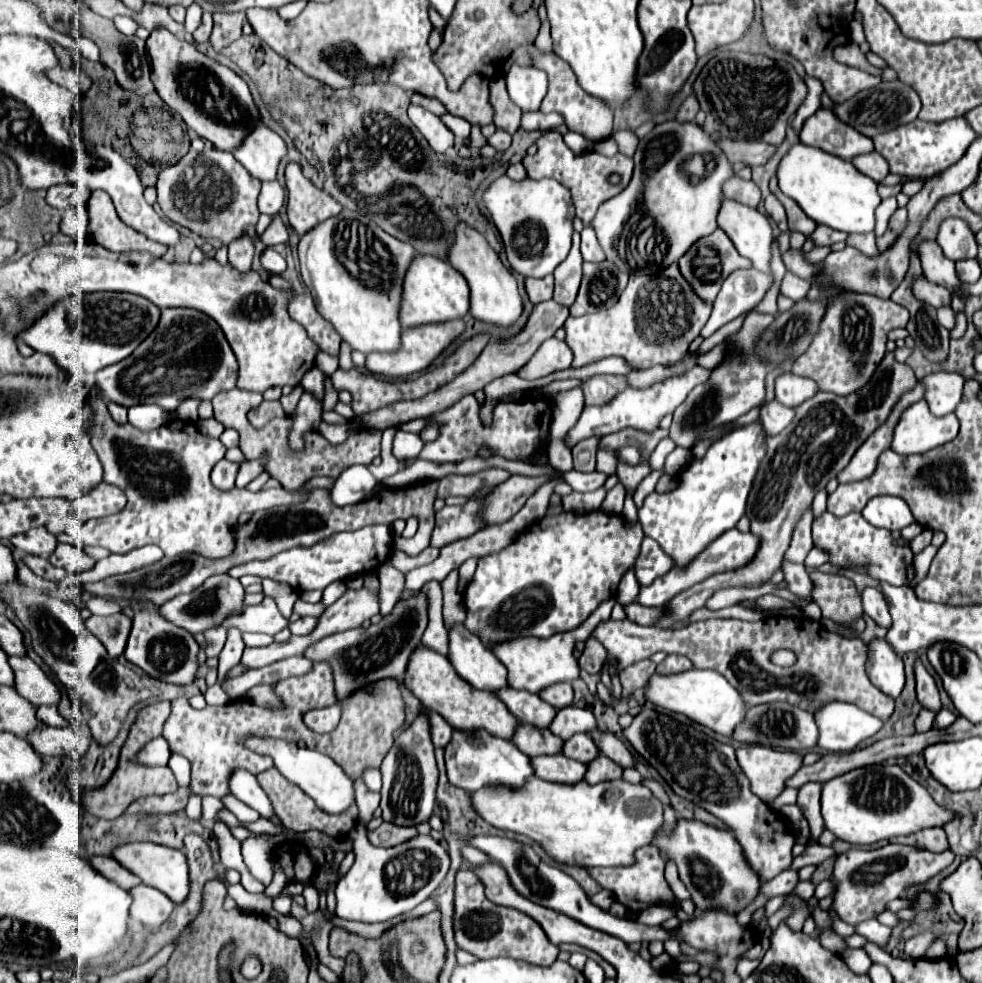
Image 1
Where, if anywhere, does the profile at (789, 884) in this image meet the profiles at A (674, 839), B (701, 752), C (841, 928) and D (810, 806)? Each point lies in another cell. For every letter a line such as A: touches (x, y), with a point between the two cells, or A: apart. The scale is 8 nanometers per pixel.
A: touches (759, 890)
B: touches (776, 875)
C: apart
D: apart

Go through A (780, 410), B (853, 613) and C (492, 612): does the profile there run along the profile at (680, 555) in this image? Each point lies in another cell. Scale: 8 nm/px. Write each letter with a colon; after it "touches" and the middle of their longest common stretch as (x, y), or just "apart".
A: touches (761, 426)
B: apart
C: touches (641, 528)

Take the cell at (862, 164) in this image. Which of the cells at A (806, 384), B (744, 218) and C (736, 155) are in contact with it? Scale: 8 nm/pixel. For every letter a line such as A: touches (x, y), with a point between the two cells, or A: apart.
A: apart
B: apart
C: apart

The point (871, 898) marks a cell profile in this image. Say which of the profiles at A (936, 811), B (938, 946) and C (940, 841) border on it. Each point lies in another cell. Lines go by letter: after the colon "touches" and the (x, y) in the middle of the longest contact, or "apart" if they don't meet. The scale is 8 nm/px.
A: touches (871, 846)
B: apart
C: touches (930, 851)

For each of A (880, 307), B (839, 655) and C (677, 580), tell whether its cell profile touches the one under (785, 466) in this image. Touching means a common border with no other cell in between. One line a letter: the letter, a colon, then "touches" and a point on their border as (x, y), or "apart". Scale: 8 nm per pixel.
A: touches (857, 390)
B: touches (663, 628)
C: touches (720, 572)

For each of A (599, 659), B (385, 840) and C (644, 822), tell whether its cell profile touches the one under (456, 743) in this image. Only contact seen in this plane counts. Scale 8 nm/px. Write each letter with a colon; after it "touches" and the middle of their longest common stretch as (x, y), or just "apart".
A: apart
B: apart
C: touches (502, 784)

